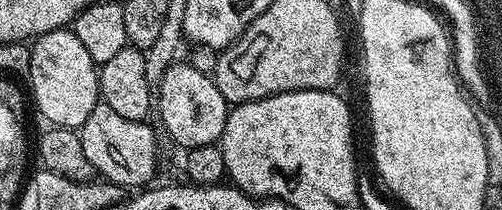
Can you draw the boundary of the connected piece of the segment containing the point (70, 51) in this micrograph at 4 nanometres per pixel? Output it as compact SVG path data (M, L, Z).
M74 29L54 30L34 39L31 63L26 77L31 81L35 106L48 118L51 126L78 128L89 120L89 112L100 105L97 64L85 52L85 44L77 40Z

